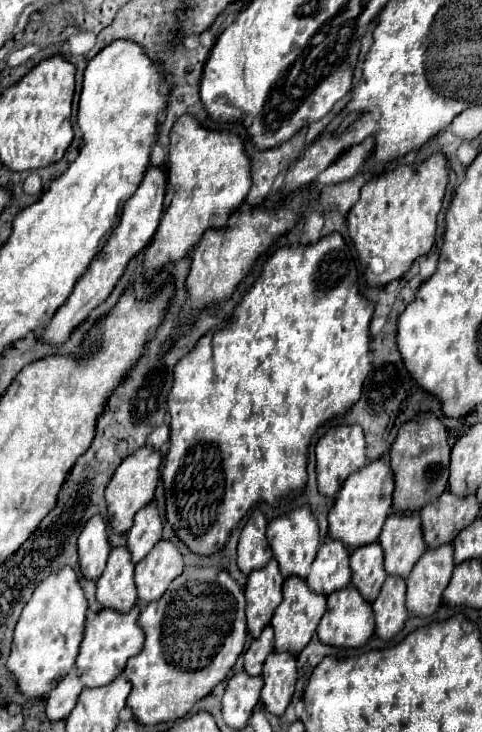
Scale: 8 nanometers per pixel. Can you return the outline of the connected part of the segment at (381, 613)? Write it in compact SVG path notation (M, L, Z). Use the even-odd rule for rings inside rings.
M387 576L377 600L373 602L375 634L381 640L391 640L409 618L405 606L405 580L401 576Z

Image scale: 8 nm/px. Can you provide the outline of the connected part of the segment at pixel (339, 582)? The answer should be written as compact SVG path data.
M339 540L323 542L307 576L309 588L323 594L331 594L335 590L345 588L351 582L349 556L351 550L343 542Z

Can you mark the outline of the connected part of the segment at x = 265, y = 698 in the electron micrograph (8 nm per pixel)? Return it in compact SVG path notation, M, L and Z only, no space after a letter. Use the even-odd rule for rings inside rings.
M271 652L263 664L263 680L265 684L261 690L261 702L271 714L281 716L295 690L295 656L289 652Z

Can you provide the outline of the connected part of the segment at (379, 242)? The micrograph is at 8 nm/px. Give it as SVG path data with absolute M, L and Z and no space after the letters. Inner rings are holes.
M435 152L413 168L413 176L405 176L405 166L397 166L383 176L371 178L361 188L361 198L347 214L347 226L364 266L363 274L371 286L385 286L391 280L401 278L415 258L425 256L431 250L437 214L447 186L447 170L447 156Z

